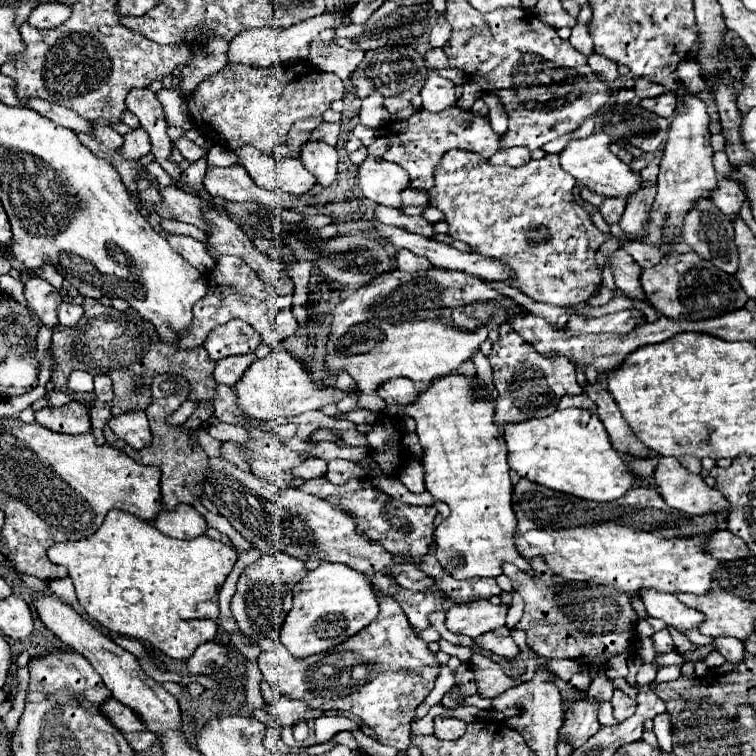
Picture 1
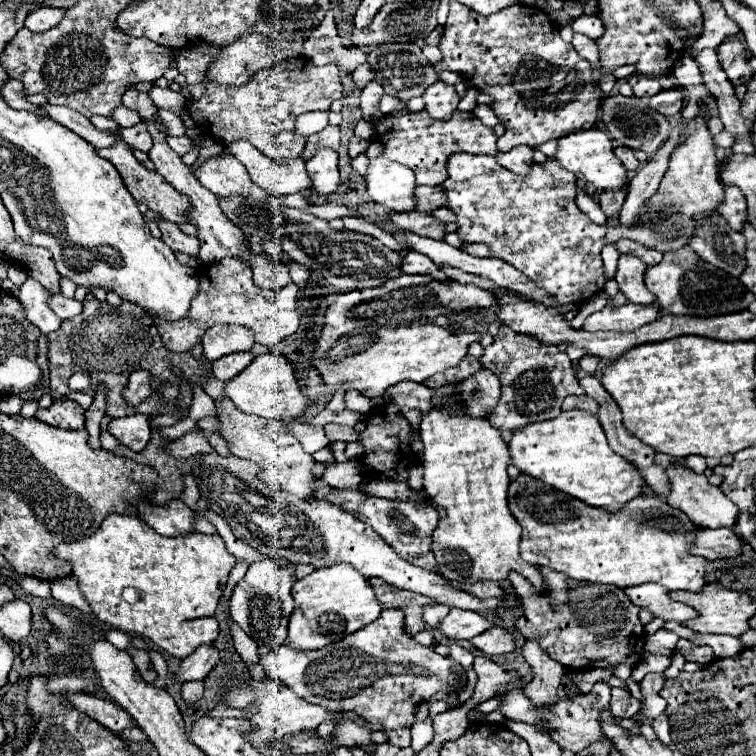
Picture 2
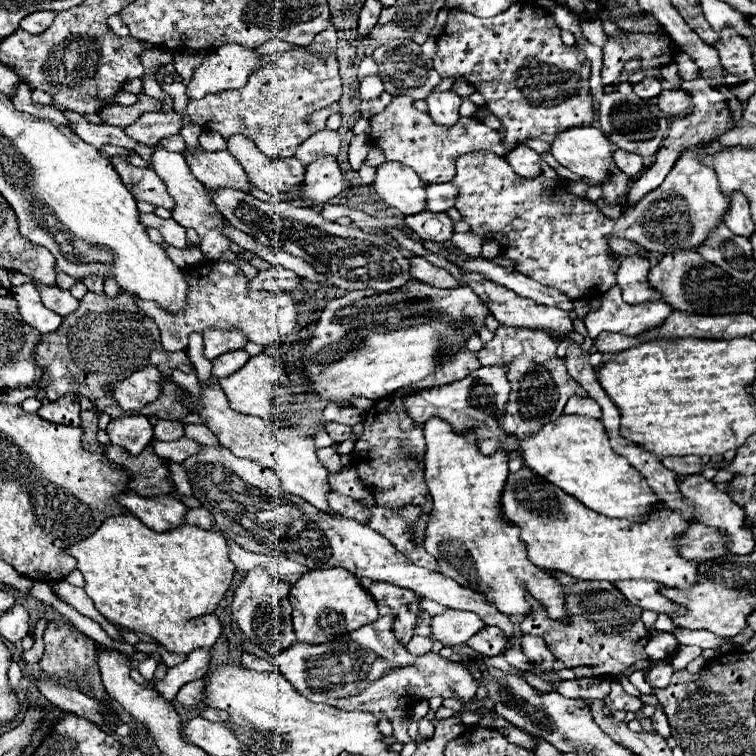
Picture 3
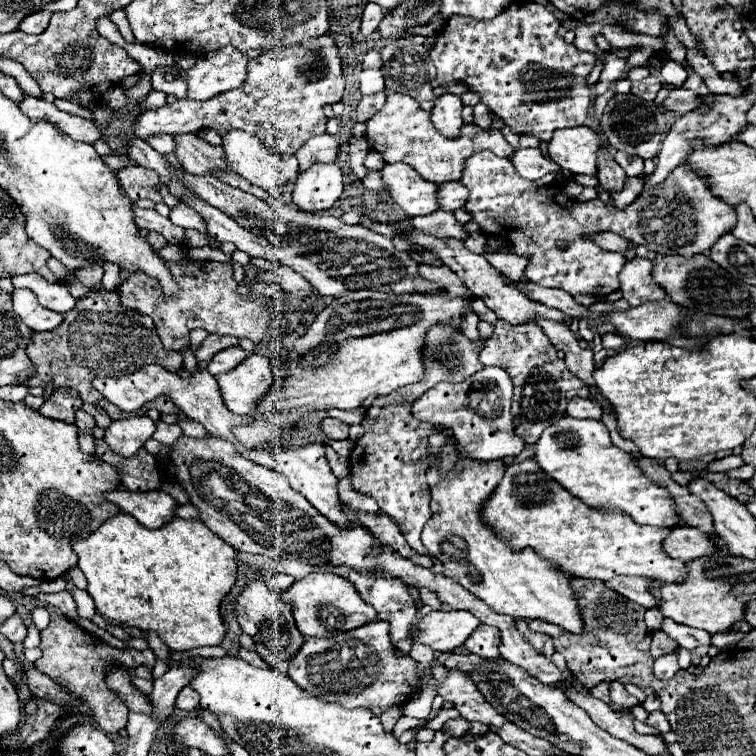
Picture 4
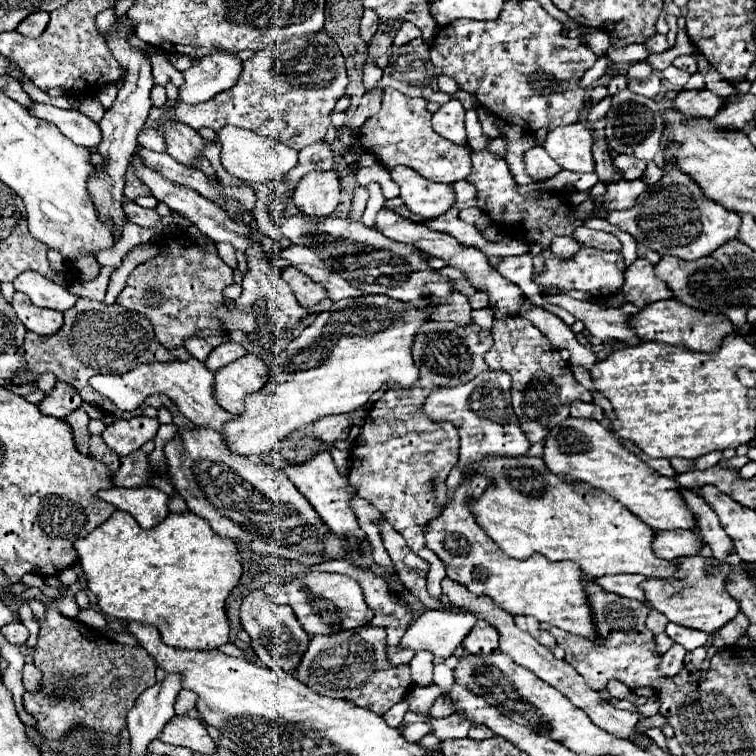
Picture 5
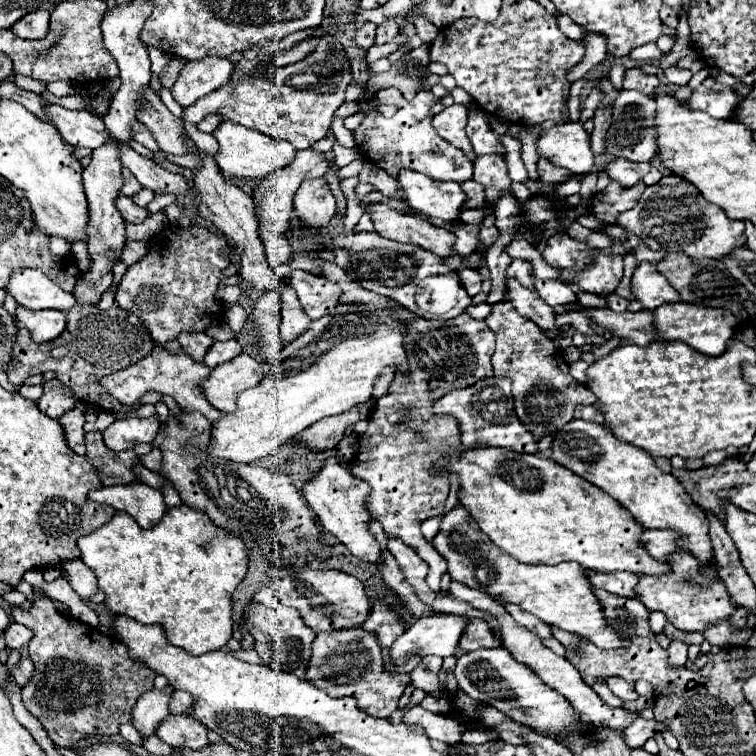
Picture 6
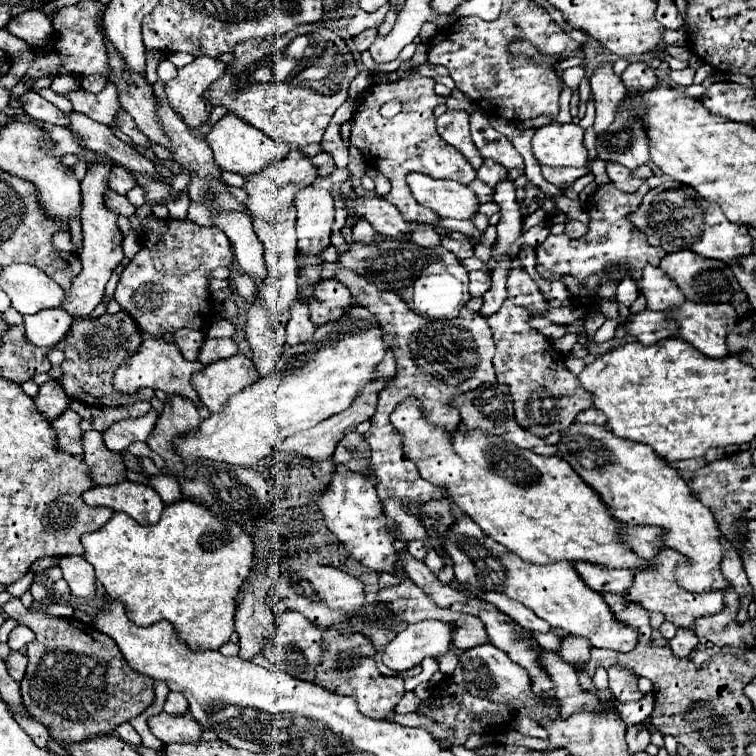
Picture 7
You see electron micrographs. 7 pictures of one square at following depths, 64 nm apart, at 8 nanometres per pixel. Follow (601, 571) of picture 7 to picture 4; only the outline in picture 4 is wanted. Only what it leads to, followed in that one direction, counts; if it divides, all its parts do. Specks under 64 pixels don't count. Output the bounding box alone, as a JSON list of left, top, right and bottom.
[604,576,658,608]

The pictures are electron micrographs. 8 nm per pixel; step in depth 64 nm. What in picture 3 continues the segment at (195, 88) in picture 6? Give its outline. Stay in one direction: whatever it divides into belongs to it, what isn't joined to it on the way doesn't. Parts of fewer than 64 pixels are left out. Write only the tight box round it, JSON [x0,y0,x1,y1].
[186,44,260,98]

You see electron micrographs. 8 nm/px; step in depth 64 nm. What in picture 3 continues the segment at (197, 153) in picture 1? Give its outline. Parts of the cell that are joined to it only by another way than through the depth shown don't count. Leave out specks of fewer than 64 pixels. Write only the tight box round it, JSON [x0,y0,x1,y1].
[160,134,184,152]

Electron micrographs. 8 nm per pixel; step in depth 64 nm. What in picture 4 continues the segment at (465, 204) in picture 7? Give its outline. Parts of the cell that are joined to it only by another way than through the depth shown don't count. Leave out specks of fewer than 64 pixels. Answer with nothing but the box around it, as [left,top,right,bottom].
[382,164,440,218]

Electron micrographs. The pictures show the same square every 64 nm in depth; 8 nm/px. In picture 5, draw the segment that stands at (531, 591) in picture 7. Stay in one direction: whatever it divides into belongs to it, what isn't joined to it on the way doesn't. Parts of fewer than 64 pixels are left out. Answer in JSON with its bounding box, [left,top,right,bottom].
[426,476,602,642]

